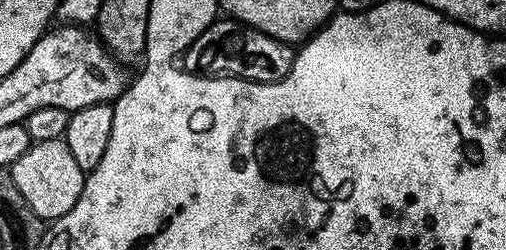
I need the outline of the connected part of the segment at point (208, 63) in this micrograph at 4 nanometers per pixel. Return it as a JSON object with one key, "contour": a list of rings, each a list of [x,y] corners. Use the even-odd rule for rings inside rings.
{"contour":[[[227,18],[220,19],[218,23],[211,23],[192,40],[195,41],[188,46],[187,53],[181,60],[182,67],[188,72],[219,73],[268,84],[285,78],[295,61],[296,49],[288,41],[278,40],[261,30],[248,28],[246,24],[232,22]]]}

